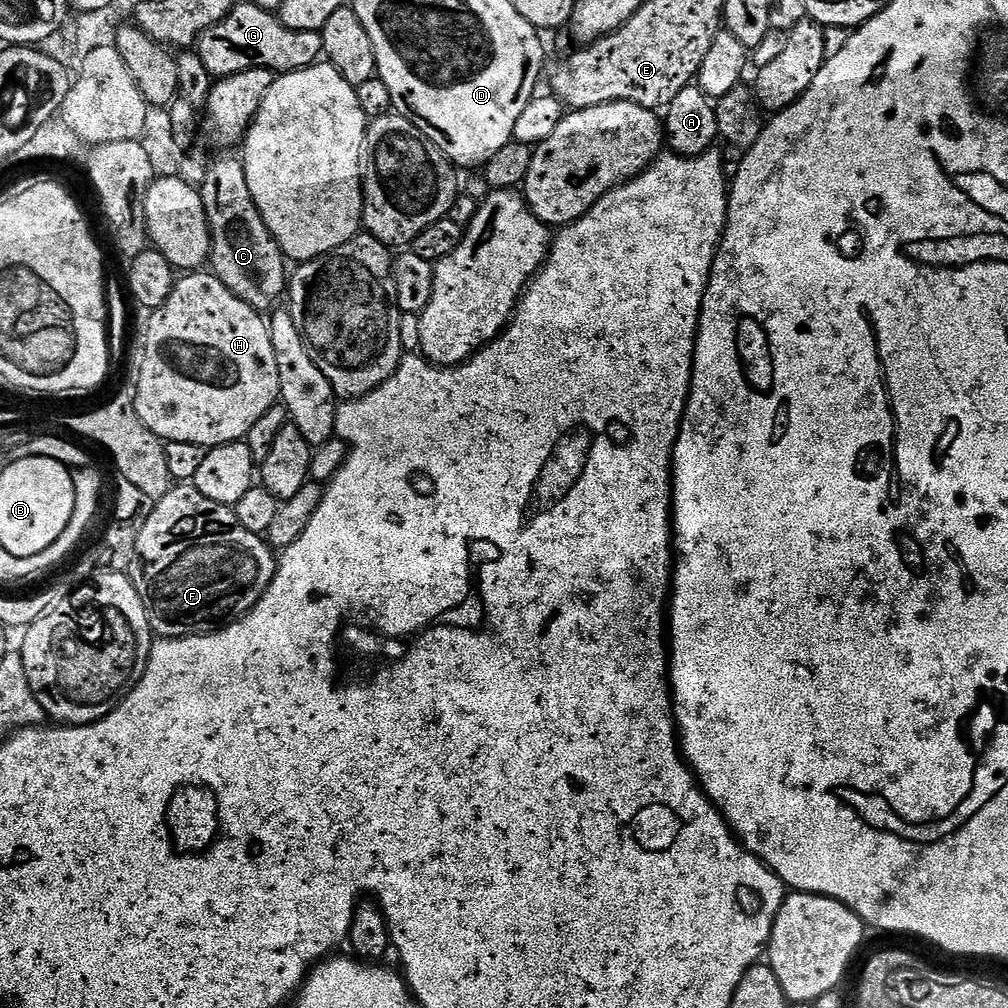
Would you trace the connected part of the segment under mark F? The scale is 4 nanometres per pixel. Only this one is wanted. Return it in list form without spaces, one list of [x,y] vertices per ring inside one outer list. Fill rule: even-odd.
[[[180,482],[172,487],[162,499],[153,503],[152,512],[134,537],[134,543],[130,548],[131,560],[132,568],[130,567],[130,575],[132,585],[134,586],[134,590],[138,590],[138,598],[144,600],[146,614],[148,615],[148,625],[152,627],[153,633],[157,637],[179,638],[182,636],[195,636],[197,634],[214,632],[218,628],[228,627],[235,620],[239,620],[241,616],[245,616],[262,598],[262,594],[266,594],[266,590],[276,573],[278,556],[273,549],[269,548],[268,541],[264,536],[259,536],[250,530],[246,530],[246,526],[242,526],[242,522],[238,522],[235,511],[229,505],[219,504],[210,498],[206,498],[206,494],[202,494],[191,483]]]

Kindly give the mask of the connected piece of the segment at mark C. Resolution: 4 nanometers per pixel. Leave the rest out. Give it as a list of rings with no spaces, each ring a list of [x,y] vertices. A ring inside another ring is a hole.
[[[236,155],[220,156],[217,160],[210,161],[208,169],[204,172],[204,181],[199,181],[198,187],[212,239],[211,271],[235,296],[242,298],[242,302],[249,304],[255,312],[271,313],[285,299],[290,272],[289,269],[284,269],[284,264],[286,265],[284,252],[270,234],[258,206],[250,194],[250,186],[246,186],[246,170],[243,159]]]

